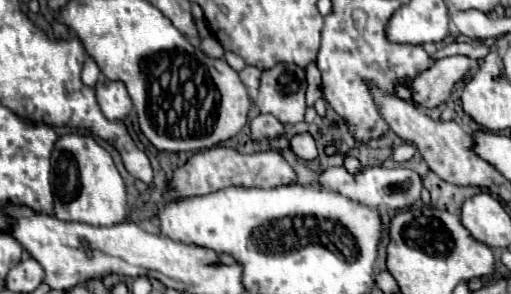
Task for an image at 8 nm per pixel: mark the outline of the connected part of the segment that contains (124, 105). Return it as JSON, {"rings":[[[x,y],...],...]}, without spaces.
{"rings":[[[100,77],[96,83],[96,99],[106,119],[124,119],[132,109],[132,99],[126,91],[126,85],[122,81],[110,81],[106,77]]]}

